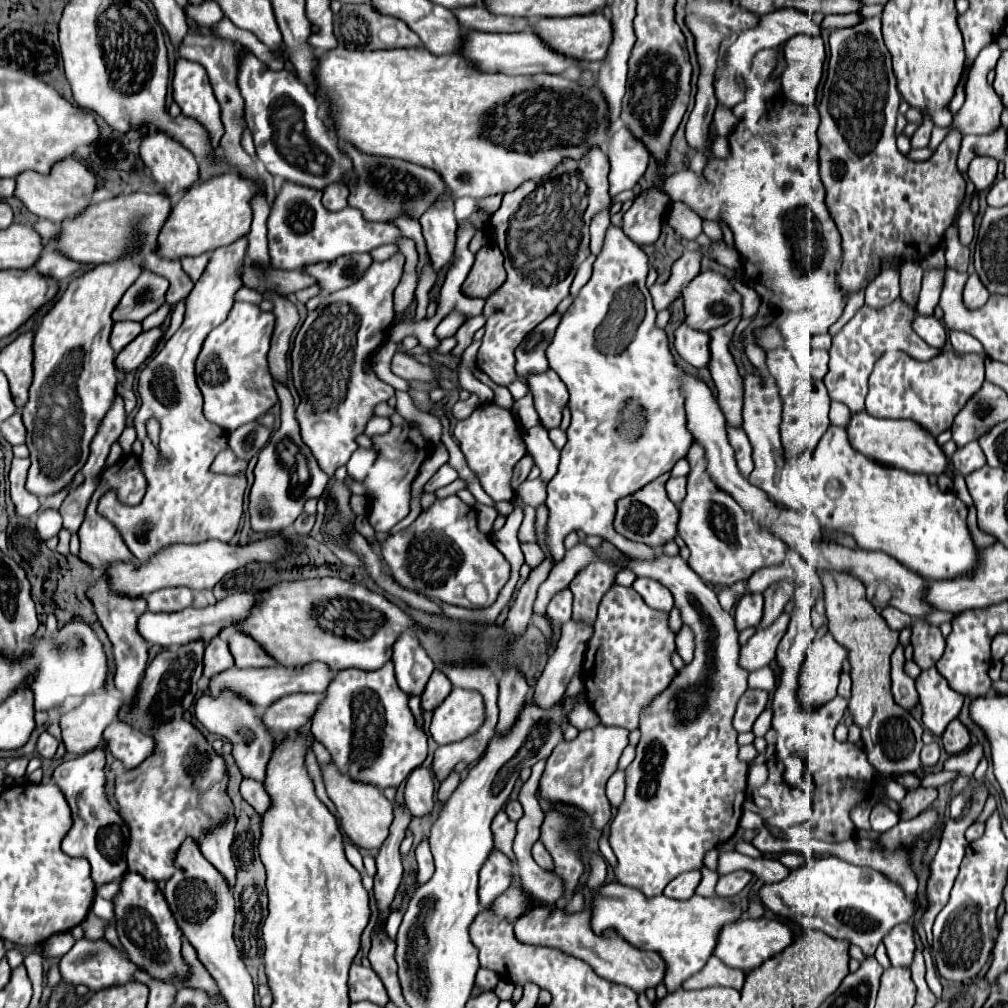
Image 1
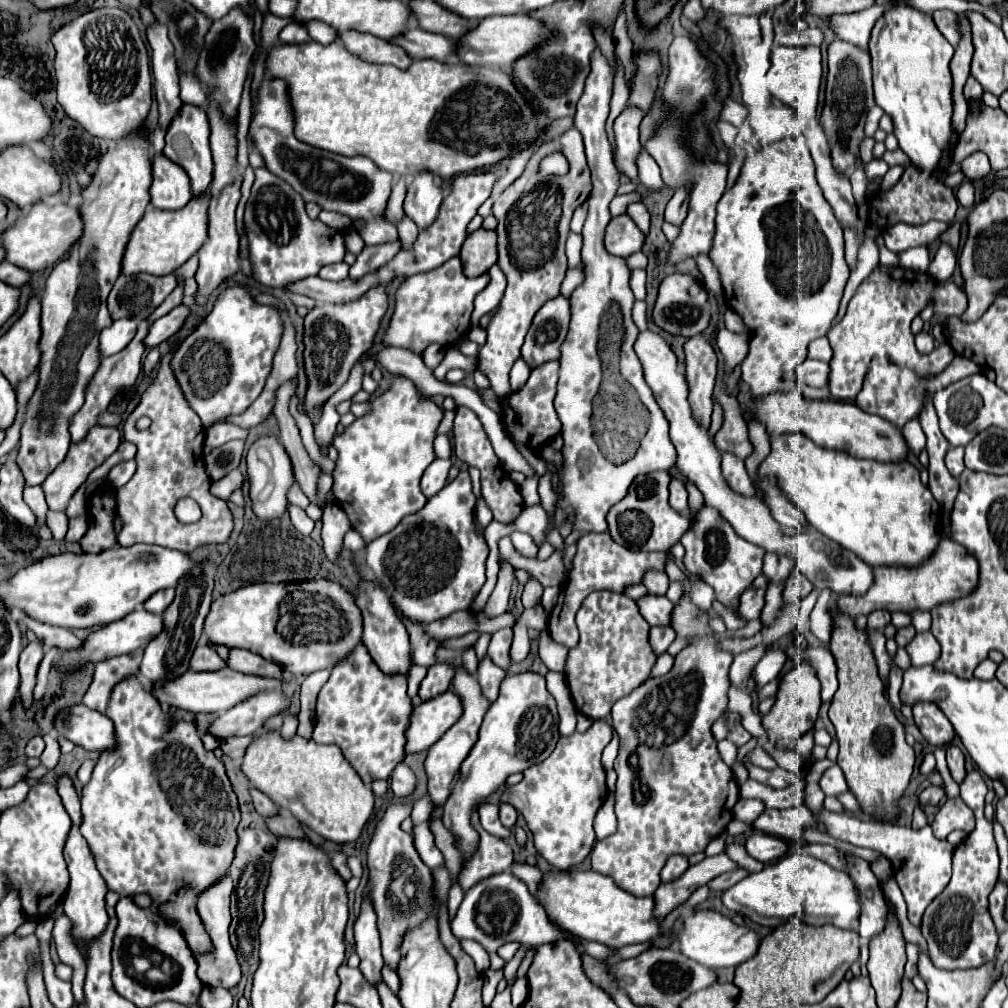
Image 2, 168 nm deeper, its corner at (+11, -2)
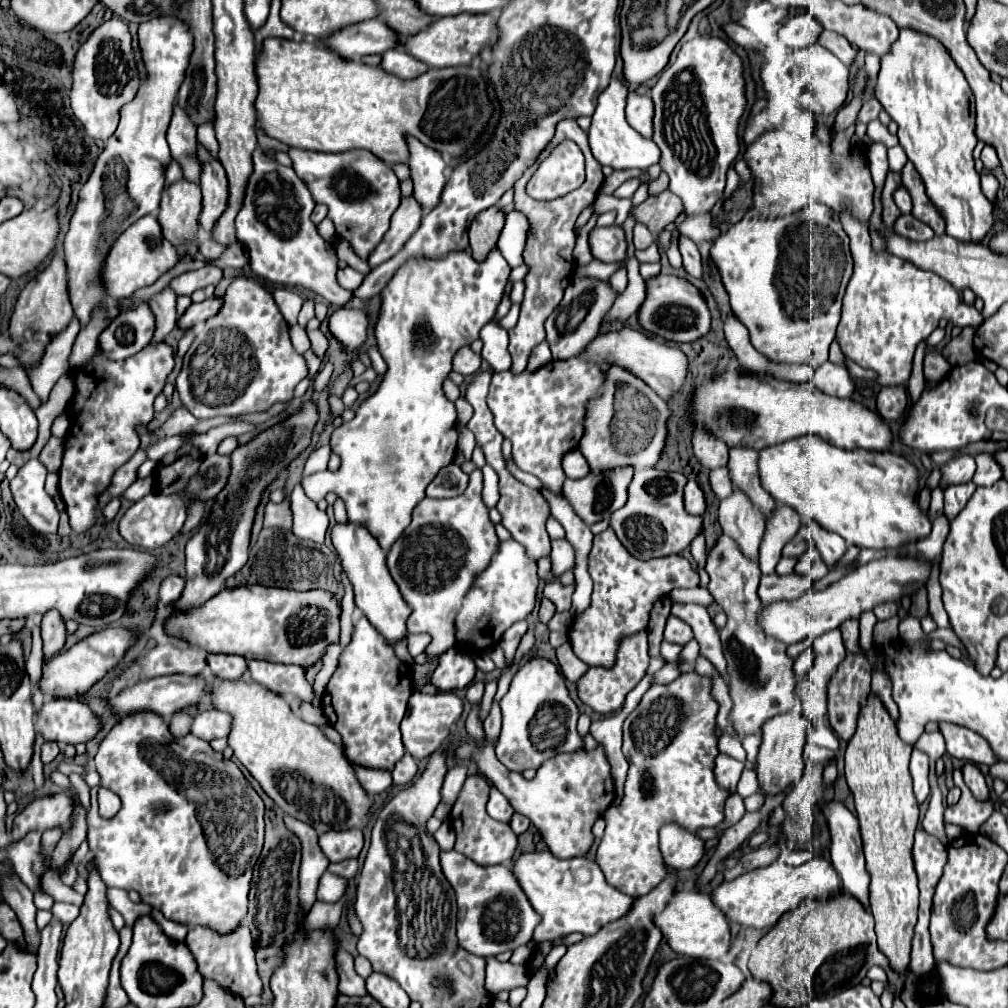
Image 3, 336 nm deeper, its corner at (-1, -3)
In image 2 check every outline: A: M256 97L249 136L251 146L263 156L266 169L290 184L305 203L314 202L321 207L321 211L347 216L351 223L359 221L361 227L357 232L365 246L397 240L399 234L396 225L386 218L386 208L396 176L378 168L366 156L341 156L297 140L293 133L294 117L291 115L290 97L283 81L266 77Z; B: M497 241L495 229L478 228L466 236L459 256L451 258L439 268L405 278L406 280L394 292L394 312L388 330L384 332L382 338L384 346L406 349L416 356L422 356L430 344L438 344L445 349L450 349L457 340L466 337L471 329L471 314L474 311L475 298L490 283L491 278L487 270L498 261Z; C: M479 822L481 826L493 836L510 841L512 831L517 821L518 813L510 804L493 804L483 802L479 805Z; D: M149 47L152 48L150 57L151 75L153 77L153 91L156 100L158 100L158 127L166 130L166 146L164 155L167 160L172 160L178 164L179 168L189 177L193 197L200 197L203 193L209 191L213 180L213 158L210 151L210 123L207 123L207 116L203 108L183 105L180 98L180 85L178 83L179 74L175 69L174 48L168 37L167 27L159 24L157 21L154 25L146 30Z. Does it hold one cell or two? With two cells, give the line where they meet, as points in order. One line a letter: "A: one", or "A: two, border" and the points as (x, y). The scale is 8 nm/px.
A: one
B: two, border (459, 256), (462, 271), (466, 275), (475, 276), (486, 271)
C: two, border (499, 804), (498, 818), (506, 827), (512, 830)
D: two, border (182, 104), (174, 118), (166, 131)

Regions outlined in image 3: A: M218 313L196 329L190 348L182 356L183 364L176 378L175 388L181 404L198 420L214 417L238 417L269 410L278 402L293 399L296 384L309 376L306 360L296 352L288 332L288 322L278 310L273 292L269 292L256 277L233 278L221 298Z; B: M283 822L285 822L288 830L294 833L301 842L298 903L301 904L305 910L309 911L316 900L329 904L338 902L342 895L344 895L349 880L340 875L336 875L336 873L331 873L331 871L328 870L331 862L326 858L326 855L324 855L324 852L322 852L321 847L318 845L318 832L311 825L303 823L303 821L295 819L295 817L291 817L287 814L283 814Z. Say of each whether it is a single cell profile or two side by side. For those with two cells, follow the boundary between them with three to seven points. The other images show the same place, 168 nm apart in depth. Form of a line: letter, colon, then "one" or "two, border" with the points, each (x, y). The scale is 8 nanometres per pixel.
A: one
B: two, border (327, 870), (319, 879), (316, 890), (317, 899)

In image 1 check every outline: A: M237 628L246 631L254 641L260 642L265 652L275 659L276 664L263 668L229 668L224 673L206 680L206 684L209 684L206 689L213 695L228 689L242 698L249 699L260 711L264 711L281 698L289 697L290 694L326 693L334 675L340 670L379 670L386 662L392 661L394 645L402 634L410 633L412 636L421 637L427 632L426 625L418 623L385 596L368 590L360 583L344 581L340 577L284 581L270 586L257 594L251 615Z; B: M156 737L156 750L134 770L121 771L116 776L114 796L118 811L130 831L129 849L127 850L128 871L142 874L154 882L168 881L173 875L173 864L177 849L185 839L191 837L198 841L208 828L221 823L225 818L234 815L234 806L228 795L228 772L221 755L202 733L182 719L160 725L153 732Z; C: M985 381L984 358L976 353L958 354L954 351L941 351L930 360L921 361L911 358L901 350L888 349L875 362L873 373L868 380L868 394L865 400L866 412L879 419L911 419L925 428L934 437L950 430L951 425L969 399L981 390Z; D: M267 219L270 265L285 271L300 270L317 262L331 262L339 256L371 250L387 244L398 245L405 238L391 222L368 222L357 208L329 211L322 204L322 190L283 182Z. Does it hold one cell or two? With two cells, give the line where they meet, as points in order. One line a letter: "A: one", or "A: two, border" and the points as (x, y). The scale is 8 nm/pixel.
A: two, border (276, 663), (287, 666), (301, 666), (318, 660), (323, 661), (334, 674)
B: one
C: one
D: one

